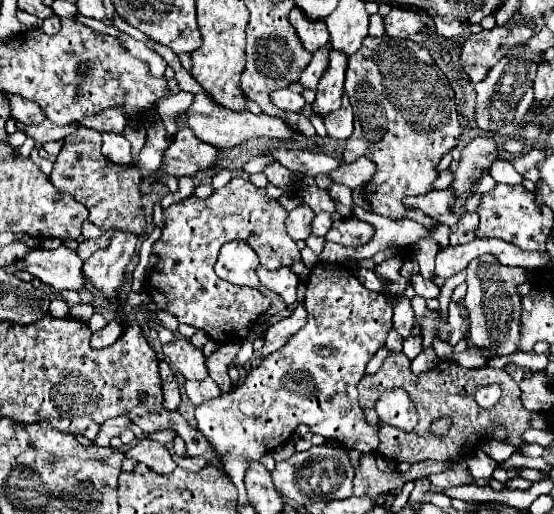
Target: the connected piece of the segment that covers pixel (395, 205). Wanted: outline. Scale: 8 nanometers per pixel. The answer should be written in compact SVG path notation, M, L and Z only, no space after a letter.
M367 36L359 52L351 54L345 92L349 94L355 114L355 132L347 138L343 160L351 162L359 156L367 156L379 164L375 180L365 188L371 210L395 220L411 218L423 226L433 226L435 222L423 212L403 208L401 200L405 196L427 194L437 178L435 168L441 156L459 144L461 98L455 98L451 90L435 88L435 60L427 48L391 36Z

